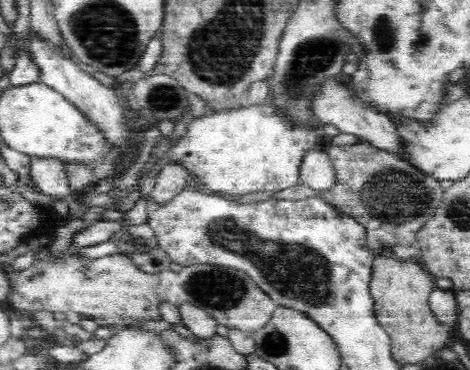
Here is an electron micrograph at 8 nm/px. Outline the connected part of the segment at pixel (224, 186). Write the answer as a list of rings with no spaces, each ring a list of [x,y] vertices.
[[[270,99],[265,102],[256,102],[253,104],[245,103],[245,101],[230,109],[213,109],[206,113],[208,115],[201,115],[197,119],[191,119],[187,124],[187,134],[167,155],[159,156],[152,165],[149,166],[150,170],[146,174],[145,180],[141,186],[140,198],[131,208],[122,213],[122,219],[117,221],[98,220],[94,225],[78,229],[67,246],[74,246],[77,248],[91,247],[103,241],[109,241],[113,233],[120,231],[127,224],[139,225],[146,223],[148,211],[146,210],[145,195],[150,195],[153,185],[155,185],[155,177],[159,171],[168,165],[169,158],[173,157],[177,162],[185,168],[193,172],[198,180],[204,185],[202,191],[217,192],[227,194],[229,196],[239,196],[241,194],[251,193],[254,191],[278,191],[287,189],[290,186],[295,186],[300,182],[301,165],[307,153],[311,151],[324,149],[327,145],[327,137],[323,135],[321,124],[319,122],[305,122],[295,121],[289,118],[281,107],[273,103]]]

